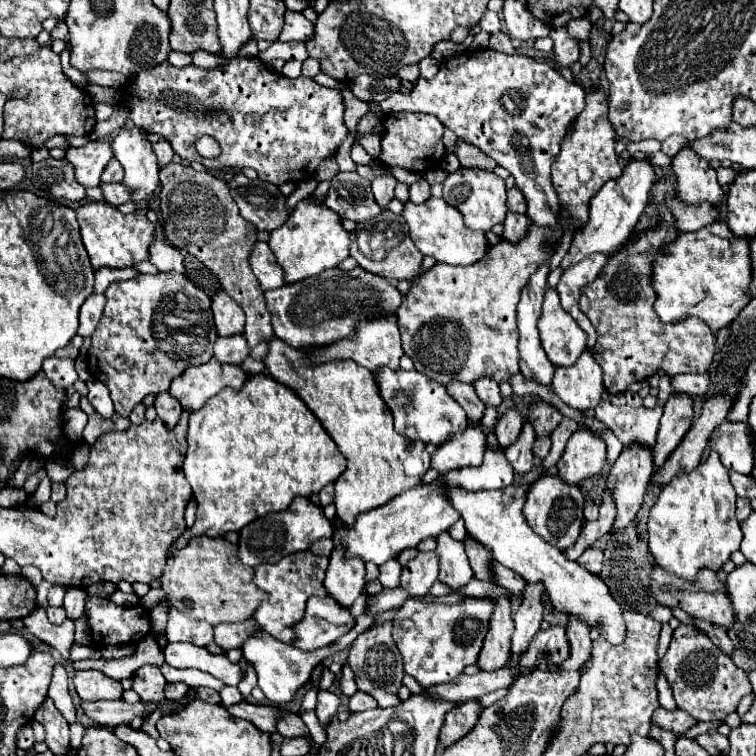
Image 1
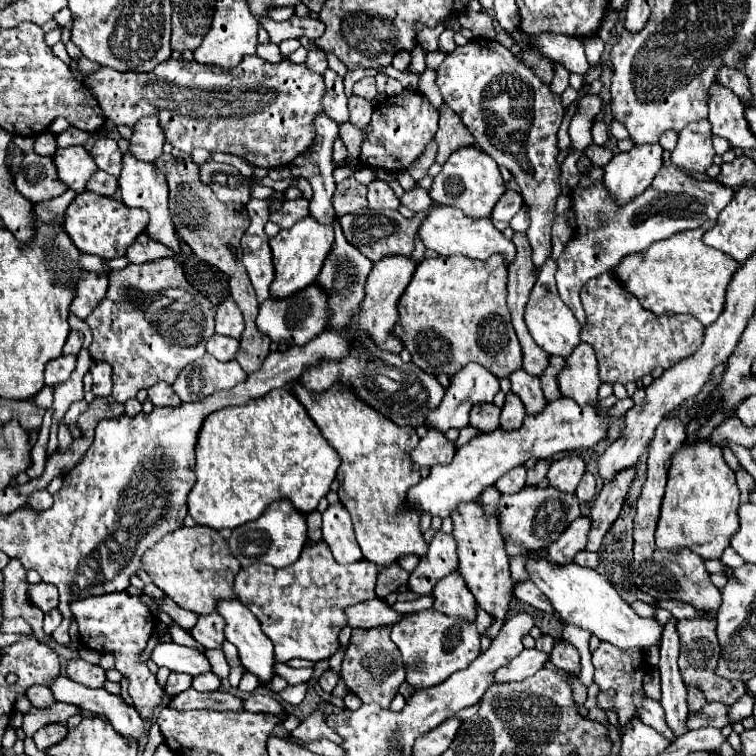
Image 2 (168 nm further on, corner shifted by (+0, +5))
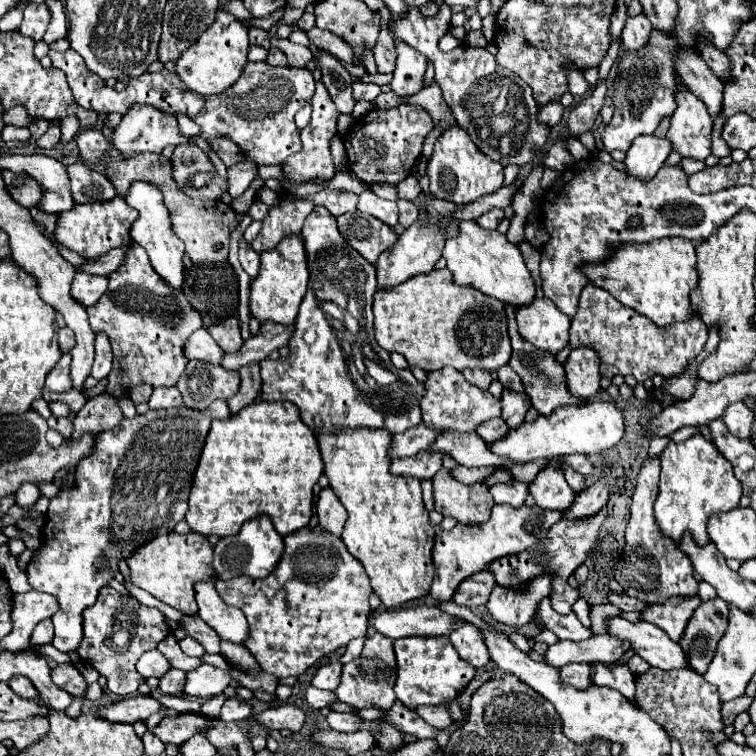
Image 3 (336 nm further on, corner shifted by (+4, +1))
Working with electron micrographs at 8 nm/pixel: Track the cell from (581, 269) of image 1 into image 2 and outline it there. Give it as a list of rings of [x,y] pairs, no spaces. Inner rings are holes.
[[[675,165],[663,167],[649,189],[625,207],[615,207],[601,183],[595,183],[593,187],[583,191],[575,187],[571,191],[571,199],[577,215],[577,235],[567,243],[565,251],[557,259],[555,273],[563,303],[573,311],[575,319],[585,325],[587,319],[579,301],[579,291],[589,279],[601,273],[611,273],[623,257],[645,251],[653,241],[667,239],[685,229],[701,227],[709,219],[715,221],[723,207],[731,201],[733,193],[735,191],[731,187],[697,179],[691,173],[679,171]]]

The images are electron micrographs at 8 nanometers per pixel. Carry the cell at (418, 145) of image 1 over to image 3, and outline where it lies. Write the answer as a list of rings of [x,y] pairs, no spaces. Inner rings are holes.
[[[401,103],[393,109],[373,109],[361,117],[355,127],[343,137],[349,171],[353,171],[363,183],[389,183],[397,185],[411,175],[415,161],[421,155],[421,145],[425,135],[433,129],[433,121],[425,109]]]

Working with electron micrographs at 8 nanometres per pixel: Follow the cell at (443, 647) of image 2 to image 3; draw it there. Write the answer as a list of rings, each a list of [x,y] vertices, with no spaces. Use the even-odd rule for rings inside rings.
[[[403,637],[393,641],[397,655],[397,701],[407,709],[417,709],[421,705],[443,705],[459,697],[477,671],[461,661],[449,637]]]

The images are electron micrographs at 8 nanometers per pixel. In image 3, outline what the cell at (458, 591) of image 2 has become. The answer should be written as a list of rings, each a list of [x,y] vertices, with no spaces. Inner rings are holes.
[[[467,621],[457,623],[457,629],[451,633],[451,643],[455,645],[459,657],[475,669],[483,669],[491,661],[489,651],[481,641],[479,629]]]

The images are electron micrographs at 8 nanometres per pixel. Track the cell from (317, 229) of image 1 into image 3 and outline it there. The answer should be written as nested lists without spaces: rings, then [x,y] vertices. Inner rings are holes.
[[[285,237],[277,249],[269,253],[261,253],[261,269],[255,279],[251,279],[251,297],[249,297],[249,311],[251,315],[263,325],[267,321],[293,325],[297,319],[299,305],[305,297],[309,283],[309,271],[305,261],[305,249],[299,237]]]

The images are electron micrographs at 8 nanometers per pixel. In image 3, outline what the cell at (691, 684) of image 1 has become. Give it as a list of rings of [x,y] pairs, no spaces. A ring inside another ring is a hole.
[[[711,599],[697,607],[693,613],[679,645],[689,653],[689,665],[697,673],[705,673],[713,655],[717,641],[725,635],[729,625],[729,605],[725,601]]]

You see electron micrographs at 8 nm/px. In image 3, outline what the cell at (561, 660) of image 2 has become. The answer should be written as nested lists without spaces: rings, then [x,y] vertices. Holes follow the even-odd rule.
[[[577,663],[563,665],[559,669],[559,673],[561,673],[561,679],[575,689],[587,689],[591,685],[591,667],[589,665],[577,665]]]

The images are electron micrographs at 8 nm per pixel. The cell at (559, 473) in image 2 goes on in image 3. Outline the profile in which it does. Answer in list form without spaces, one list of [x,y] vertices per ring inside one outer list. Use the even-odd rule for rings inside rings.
[[[543,469],[535,481],[529,485],[529,493],[533,495],[537,507],[541,509],[557,509],[565,511],[573,503],[573,489],[567,485],[561,469]]]

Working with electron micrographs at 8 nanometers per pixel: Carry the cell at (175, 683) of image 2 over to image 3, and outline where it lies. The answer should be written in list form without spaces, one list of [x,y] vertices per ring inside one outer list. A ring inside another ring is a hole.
[[[169,669],[159,679],[159,689],[169,695],[181,695],[183,685],[185,685],[185,671],[181,671],[181,669]]]

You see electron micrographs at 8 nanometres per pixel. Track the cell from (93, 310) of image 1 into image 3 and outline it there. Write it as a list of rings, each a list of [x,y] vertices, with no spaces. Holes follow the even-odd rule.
[[[77,271],[71,293],[73,297],[77,297],[77,301],[81,301],[81,305],[89,307],[105,293],[105,289],[107,289],[107,277],[93,277]]]

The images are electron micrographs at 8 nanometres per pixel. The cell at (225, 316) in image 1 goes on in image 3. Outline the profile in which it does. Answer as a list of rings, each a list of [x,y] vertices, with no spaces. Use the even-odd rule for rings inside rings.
[[[229,317],[223,323],[213,325],[213,329],[209,329],[209,333],[225,353],[237,353],[243,345],[237,317]]]

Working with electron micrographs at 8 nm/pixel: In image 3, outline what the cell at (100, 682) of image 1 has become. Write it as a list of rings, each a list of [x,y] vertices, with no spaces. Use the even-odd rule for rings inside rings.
[[[57,665],[53,671],[51,671],[51,681],[67,691],[69,695],[73,697],[79,697],[79,695],[85,695],[85,689],[87,689],[87,683],[83,679],[83,675],[77,671],[77,667],[73,665]]]

